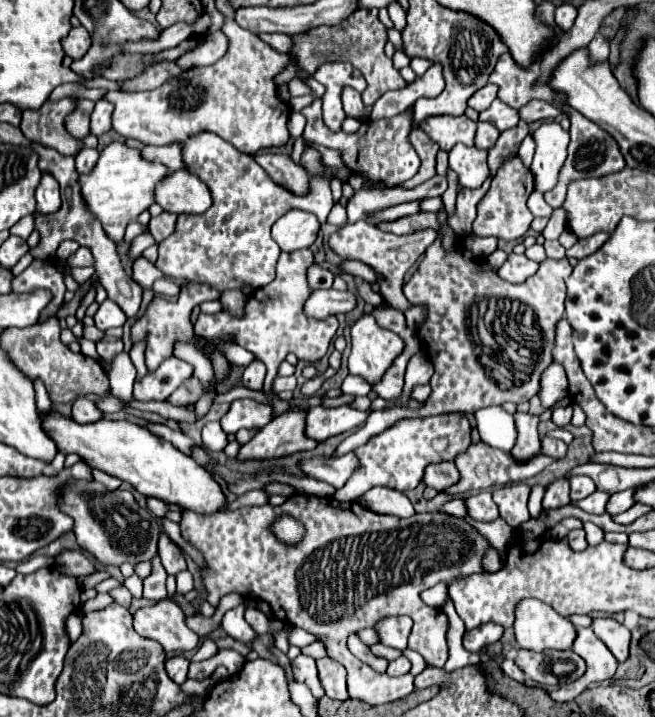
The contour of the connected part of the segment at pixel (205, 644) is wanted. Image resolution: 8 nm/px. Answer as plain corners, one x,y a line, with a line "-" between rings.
206,639
206,641
202,641
202,645
198,647
198,651
196,651
196,655
192,657
192,661
210,659
210,657
214,657
214,653
218,653
218,645
216,645
212,639

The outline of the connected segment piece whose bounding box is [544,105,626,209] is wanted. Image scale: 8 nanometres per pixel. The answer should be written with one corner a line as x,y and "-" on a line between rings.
566,105
566,109
562,109
564,113
568,113
570,117
570,147
568,147
568,159
560,169
560,177
558,177
558,185
544,193
544,199
548,205
556,209
564,203
566,197
566,187
572,179
586,179
586,177
600,177
600,175
610,175
614,171
620,171
626,167
624,157
620,153
618,143
614,141
614,137
610,133
606,133
604,129
600,129
596,123
588,121
584,115
580,115
578,111
574,111
570,105

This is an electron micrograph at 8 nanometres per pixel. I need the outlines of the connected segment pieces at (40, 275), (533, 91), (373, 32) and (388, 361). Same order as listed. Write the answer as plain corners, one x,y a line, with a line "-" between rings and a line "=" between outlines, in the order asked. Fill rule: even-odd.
36,259
24,273
14,277
12,285
14,285
14,293
28,293
28,291
36,291
36,289
48,289
54,293
54,301
46,307
46,313
40,321
48,319
50,315
56,313
56,309
62,303
64,293
66,293
62,273
58,273
58,269
54,267
52,261
40,261
40,259
=
502,53
488,83
498,85
498,99
520,109
532,99
554,101
554,91
538,81
538,69
522,69
514,63
510,53
=
378,9
359,10
356,15
359,19
355,25
353,13
348,17
348,22
345,22
345,27
342,25
318,27
318,29
312,29
310,33
292,35
292,47
288,51
290,65
286,65
286,69
282,73
278,73
278,77
274,79
276,85
290,83
290,79
294,79
300,71
306,73
302,77
302,81
312,79
318,65
324,65
326,61
346,61
346,63
352,63
358,71
362,71
362,75
368,83
368,87
362,91
362,101
364,101
366,107
374,105
386,91
402,89
406,85
406,81
392,67
392,59
384,55
384,45
388,41
388,31
378,19
=
363,314
352,327
348,371
362,377
368,385
376,385
402,349
402,337
381,328
372,314

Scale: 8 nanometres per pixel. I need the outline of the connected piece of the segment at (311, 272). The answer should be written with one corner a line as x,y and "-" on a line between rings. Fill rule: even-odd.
312,265
308,269
308,281
310,281
310,287
314,287
314,289
330,289
332,279
334,279
334,275
320,265

